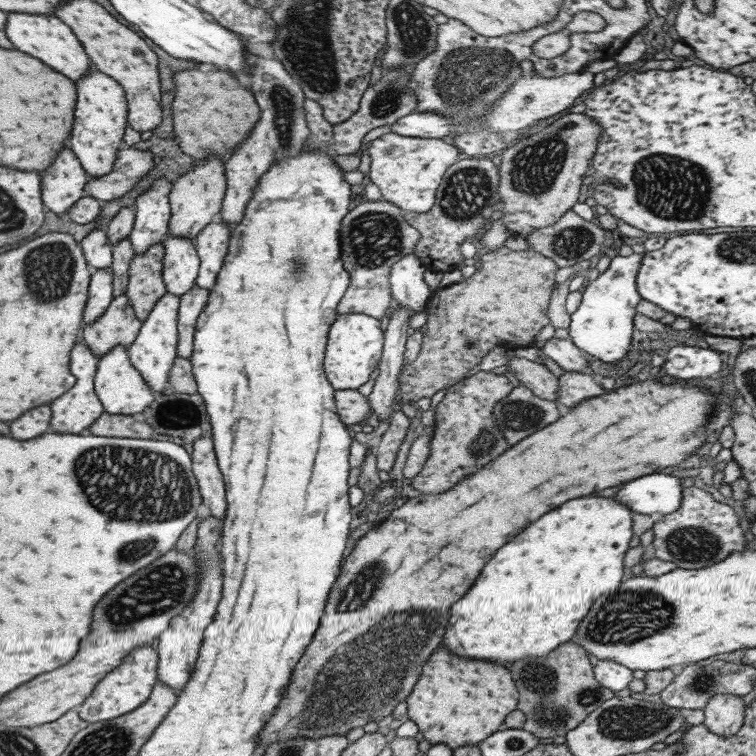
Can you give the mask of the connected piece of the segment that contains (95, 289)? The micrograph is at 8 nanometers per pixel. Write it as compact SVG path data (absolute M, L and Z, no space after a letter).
M111 268L90 270L89 284L87 288L87 300L83 309L81 325L93 324L109 306L112 299Z

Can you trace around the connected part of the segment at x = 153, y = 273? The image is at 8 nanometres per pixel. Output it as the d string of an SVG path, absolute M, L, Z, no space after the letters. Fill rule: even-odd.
M149 246L143 254L133 254L127 268L127 286L124 293L129 299L137 320L144 322L157 300L166 294L162 281L163 247Z

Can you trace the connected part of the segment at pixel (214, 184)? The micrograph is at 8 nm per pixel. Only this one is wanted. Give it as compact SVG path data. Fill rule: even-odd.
M207 156L201 158L192 170L187 170L176 182L171 184L168 195L170 216L168 220L168 234L177 239L194 239L205 229L212 220L217 219L222 206L222 199L226 190L224 167L221 158Z

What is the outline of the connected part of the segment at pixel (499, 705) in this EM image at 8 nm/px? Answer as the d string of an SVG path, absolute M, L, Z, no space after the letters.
M439 648L429 656L429 660L423 666L421 678L411 688L409 696L405 700L407 705L407 718L414 722L417 730L429 744L447 744L450 749L465 744L479 745L489 734L500 730L503 718L513 713L517 707L517 688L509 678L509 672L503 666L493 666L485 662L471 662L471 660L459 660L453 658L449 652Z

